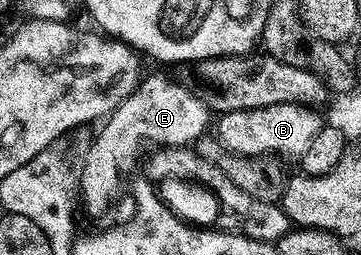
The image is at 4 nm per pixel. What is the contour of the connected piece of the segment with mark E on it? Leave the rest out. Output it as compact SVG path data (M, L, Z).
M144 74L135 92L117 110L106 116L103 128L94 132L88 149L82 155L79 193L82 210L103 215L123 187L123 174L135 167L147 143L160 143L163 149L186 147L203 135L212 112L198 94L167 75Z

